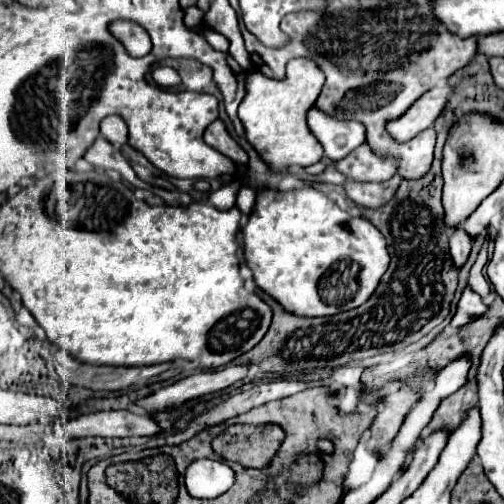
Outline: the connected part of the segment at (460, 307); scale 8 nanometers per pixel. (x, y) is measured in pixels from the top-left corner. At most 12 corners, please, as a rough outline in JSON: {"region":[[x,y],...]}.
{"region":[[463,288],[451,326],[459,328],[479,318],[487,306]]}

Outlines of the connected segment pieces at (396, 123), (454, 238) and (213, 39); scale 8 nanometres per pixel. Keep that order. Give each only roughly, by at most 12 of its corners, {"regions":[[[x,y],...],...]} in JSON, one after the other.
{"regions":[[[435,86],[401,118],[385,124],[395,142],[409,142],[435,122],[451,86]],[[463,228],[449,232],[449,252],[461,268],[471,252]],[[203,34],[203,38],[219,52],[229,50],[229,40],[221,34]]]}

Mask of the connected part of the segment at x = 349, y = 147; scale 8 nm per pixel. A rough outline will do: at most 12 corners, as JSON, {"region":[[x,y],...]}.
{"region":[[307,110],[325,156],[341,160],[365,142],[361,122]]}

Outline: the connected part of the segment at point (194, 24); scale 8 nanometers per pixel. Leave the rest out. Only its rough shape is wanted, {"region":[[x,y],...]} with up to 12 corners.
{"region":[[197,6],[185,10],[187,28],[201,28],[203,14]]}

